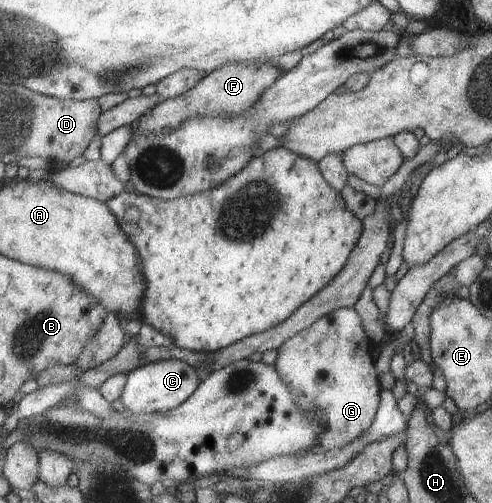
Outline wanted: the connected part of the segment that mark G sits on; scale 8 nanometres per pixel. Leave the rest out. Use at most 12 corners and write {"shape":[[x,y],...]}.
{"shape":[[352,306],[277,349],[297,408],[323,426],[298,456],[342,449],[382,391]]}

